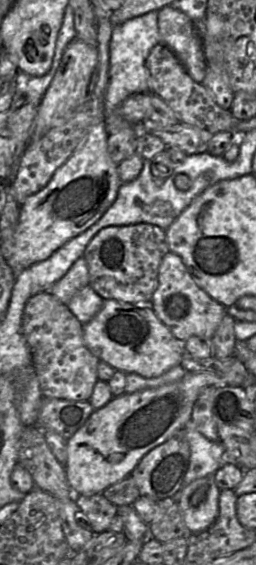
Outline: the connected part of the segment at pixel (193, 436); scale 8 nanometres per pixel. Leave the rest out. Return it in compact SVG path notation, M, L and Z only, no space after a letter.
M189 422L184 429L191 455L189 467L183 479L183 487L194 480L213 476L224 463L227 463L225 446L220 440L207 439L193 426L192 422Z

